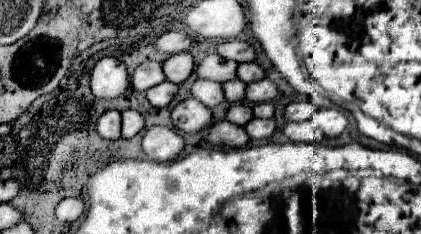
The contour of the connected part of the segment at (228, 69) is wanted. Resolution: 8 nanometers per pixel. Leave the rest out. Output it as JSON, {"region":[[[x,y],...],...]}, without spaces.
{"region":[[[207,54],[197,66],[197,76],[215,82],[233,80],[237,76],[237,62],[225,60],[219,54]]]}

